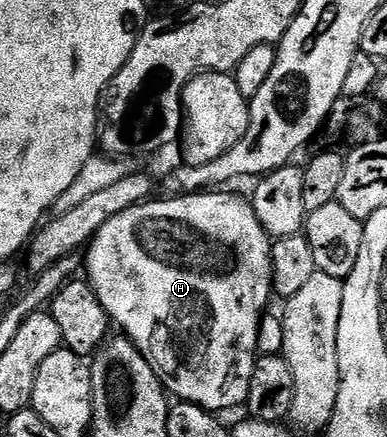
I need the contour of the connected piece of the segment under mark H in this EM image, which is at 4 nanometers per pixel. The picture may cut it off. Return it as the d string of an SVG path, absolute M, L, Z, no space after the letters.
M205 191L202 193L189 193L187 195L172 195L168 201L156 201L149 199L143 205L135 205L122 215L114 215L93 235L87 246L88 261L86 257L86 280L92 287L98 303L108 313L108 320L113 326L116 325L121 334L133 341L138 351L150 363L150 367L160 376L160 382L164 384L165 390L173 398L189 401L195 405L201 405L204 409L221 411L220 409L232 409L235 405L243 406L248 400L250 391L250 375L254 375L256 366L260 320L264 317L268 308L268 300L273 300L272 292L272 242L273 238L258 223L258 215L254 215L251 200L235 197L228 191Z

